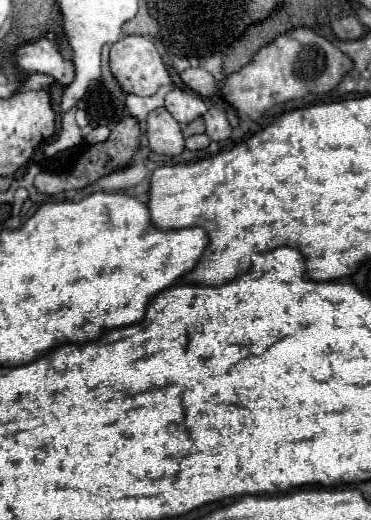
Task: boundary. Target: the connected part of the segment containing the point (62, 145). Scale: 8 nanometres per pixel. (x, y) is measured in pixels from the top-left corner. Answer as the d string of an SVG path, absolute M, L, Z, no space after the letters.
M67 111L63 113L63 121L61 121L61 133L55 141L51 141L47 147L51 151L63 151L63 149L71 149L81 141L81 129L75 123L75 111Z

